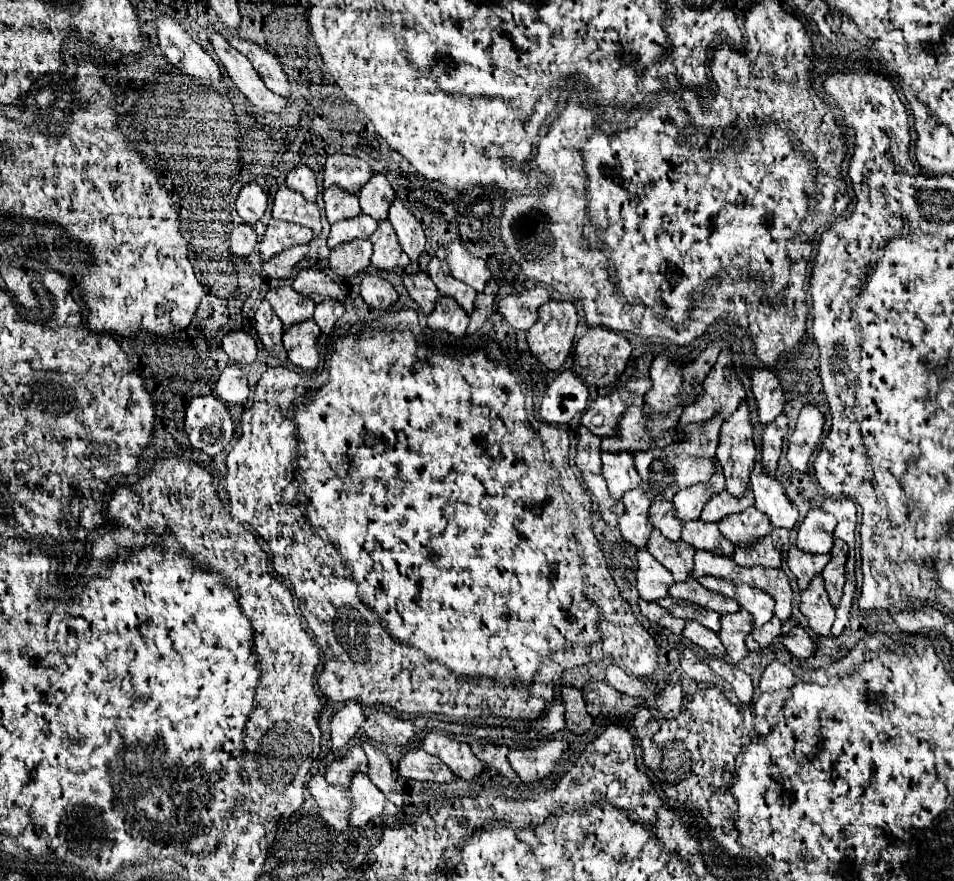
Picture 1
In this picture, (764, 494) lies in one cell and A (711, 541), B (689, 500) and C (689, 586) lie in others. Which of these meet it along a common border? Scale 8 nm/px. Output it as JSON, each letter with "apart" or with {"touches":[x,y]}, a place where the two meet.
{"A":"apart","B":"apart","C":"apart"}

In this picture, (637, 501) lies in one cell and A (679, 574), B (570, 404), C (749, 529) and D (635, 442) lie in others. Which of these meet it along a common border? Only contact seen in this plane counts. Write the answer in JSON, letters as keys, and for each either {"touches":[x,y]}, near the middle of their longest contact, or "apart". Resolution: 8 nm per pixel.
{"A":{"touches":[648,537]},"B":"apart","C":"apart","D":"apart"}

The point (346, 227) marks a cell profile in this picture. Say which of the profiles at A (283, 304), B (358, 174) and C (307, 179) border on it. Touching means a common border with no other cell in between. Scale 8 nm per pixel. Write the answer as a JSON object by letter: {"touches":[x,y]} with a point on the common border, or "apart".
{"A":"apart","B":"apart","C":"apart"}

